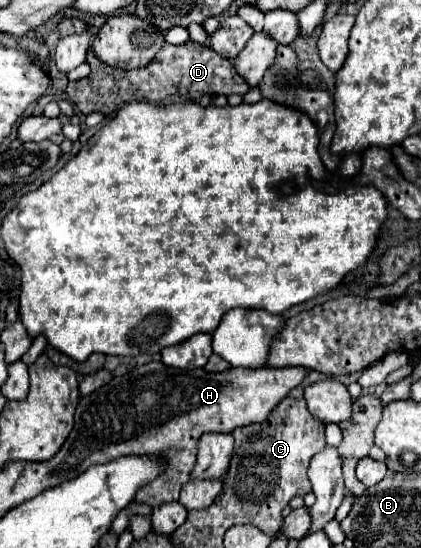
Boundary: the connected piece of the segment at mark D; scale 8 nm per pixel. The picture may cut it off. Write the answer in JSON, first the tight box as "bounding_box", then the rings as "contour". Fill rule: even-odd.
{"bounding_box":[66,40,250,116],"contour":[[[192,40],[180,46],[164,44],[148,66],[136,70],[116,70],[106,66],[104,62],[98,62],[98,58],[88,58],[88,64],[92,66],[90,76],[70,82],[66,88],[66,94],[82,114],[102,112],[106,116],[112,116],[132,100],[164,102],[168,96],[176,96],[178,100],[196,102],[204,94],[246,94],[246,90],[250,88],[230,60],[214,54],[214,50],[210,50],[208,46]]]}

